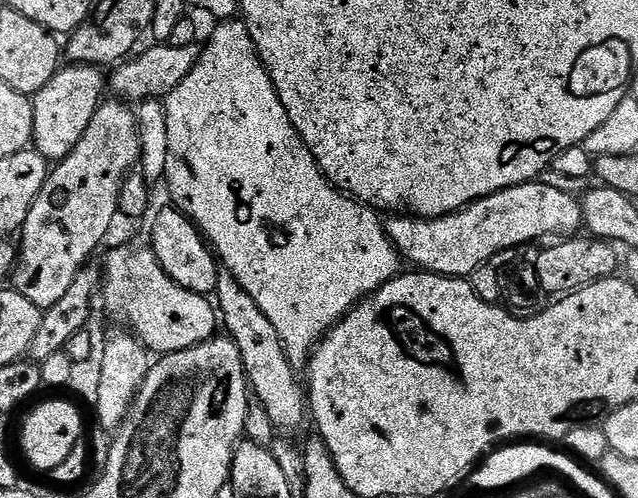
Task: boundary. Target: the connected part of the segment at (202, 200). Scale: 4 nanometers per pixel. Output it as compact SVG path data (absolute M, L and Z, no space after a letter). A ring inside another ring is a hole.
M232 18L216 23L214 26L215 33L208 38L207 45L205 43L202 45L197 66L189 70L181 86L168 92L165 97L169 122L169 159L165 161L165 185L167 184L168 190L171 191L170 203L193 221L195 227L209 241L222 267L231 272L233 278L237 278L237 282L251 295L253 302L261 306L265 318L273 322L273 330L277 330L291 363L303 366L306 365L315 345L347 315L350 309L400 275L401 257L387 236L384 221L382 219L379 221L380 213L374 207L360 204L350 195L340 192L335 185L328 182L319 165L315 163L313 154L297 134L293 122L289 122L289 114L285 114L285 106L269 78L267 68L259 61L259 54L255 50L255 43L246 23L242 19Z

